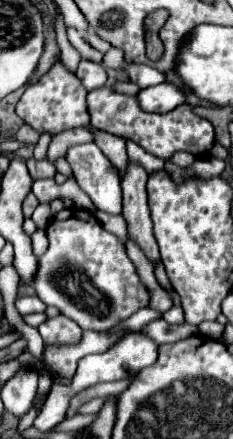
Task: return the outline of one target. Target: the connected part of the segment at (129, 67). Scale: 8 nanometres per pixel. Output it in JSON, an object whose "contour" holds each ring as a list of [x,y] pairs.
{"contour":[[[124,64],[122,68],[128,76],[130,82],[138,84],[138,88],[148,88],[148,86],[156,86],[160,82],[164,82],[164,74],[146,66],[146,64]]]}

